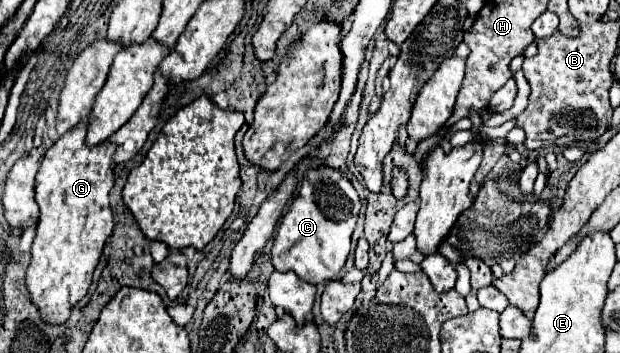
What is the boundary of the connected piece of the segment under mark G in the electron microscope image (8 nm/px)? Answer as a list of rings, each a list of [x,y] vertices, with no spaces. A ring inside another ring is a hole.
[[[87,122],[67,130],[45,154],[39,174],[37,174],[37,204],[41,208],[37,222],[37,236],[31,246],[31,264],[27,268],[27,288],[31,292],[33,304],[41,308],[45,320],[53,324],[63,324],[69,318],[69,310],[79,302],[93,280],[93,270],[99,262],[103,246],[113,232],[113,212],[109,208],[109,190],[113,188],[113,156],[117,144],[103,140],[95,146],[85,142]]]

